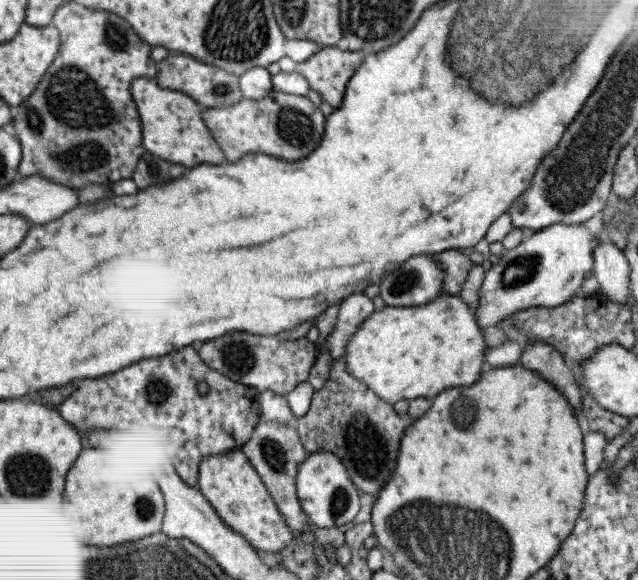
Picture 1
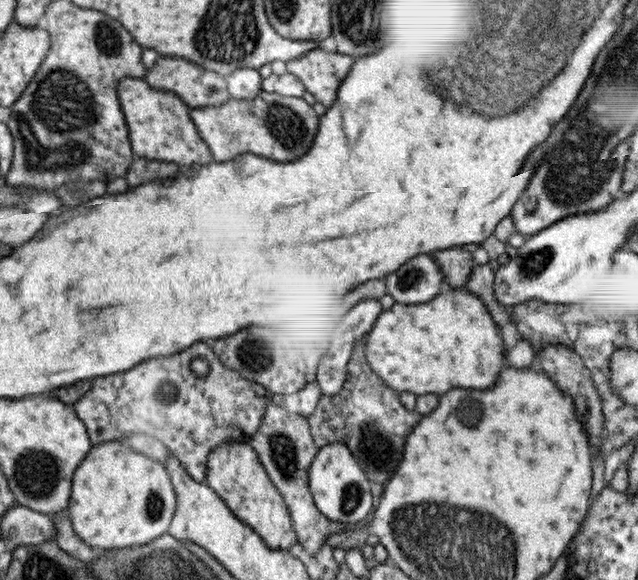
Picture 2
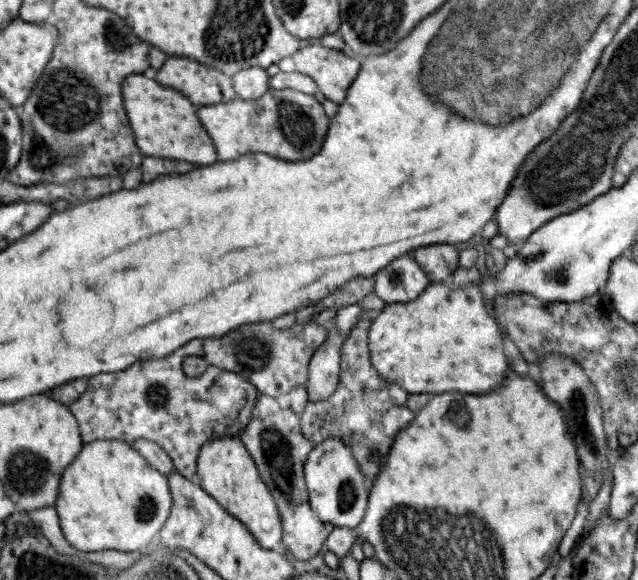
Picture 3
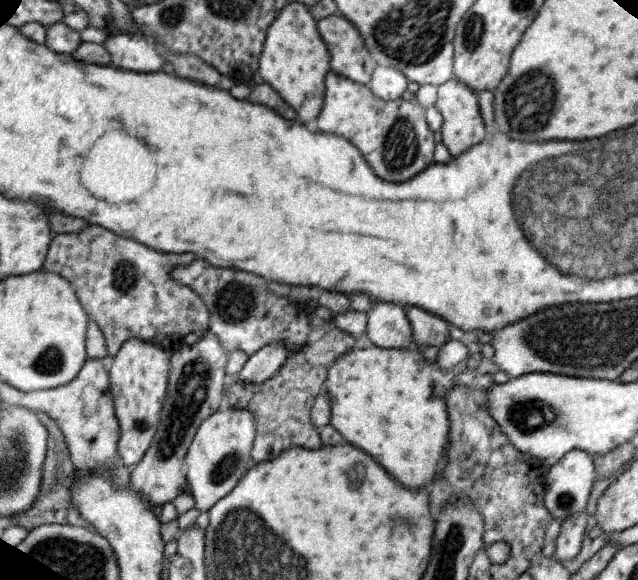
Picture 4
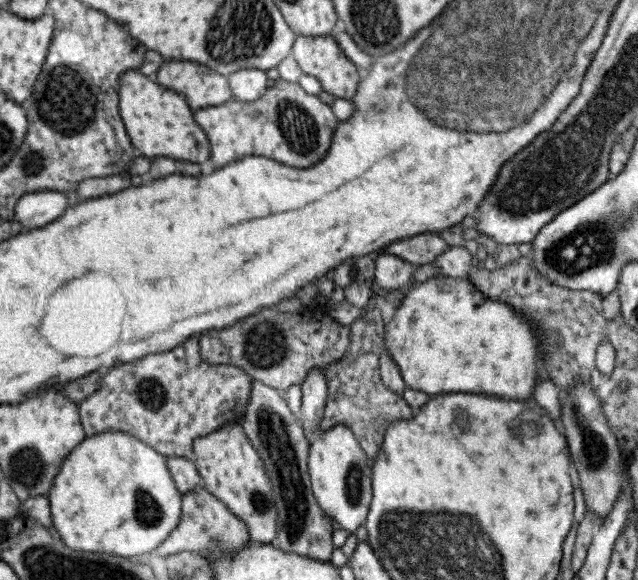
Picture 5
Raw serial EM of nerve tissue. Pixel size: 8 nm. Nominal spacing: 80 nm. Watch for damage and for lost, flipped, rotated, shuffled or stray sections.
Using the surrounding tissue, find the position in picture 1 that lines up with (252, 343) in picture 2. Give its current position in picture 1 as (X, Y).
(243, 344)

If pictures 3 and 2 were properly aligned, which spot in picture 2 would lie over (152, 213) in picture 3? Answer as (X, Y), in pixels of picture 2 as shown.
(161, 212)

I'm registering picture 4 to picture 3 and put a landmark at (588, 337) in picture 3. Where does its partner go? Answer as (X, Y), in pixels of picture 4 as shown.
(505, 490)

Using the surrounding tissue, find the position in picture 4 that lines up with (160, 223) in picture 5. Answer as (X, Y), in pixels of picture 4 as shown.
(233, 141)

